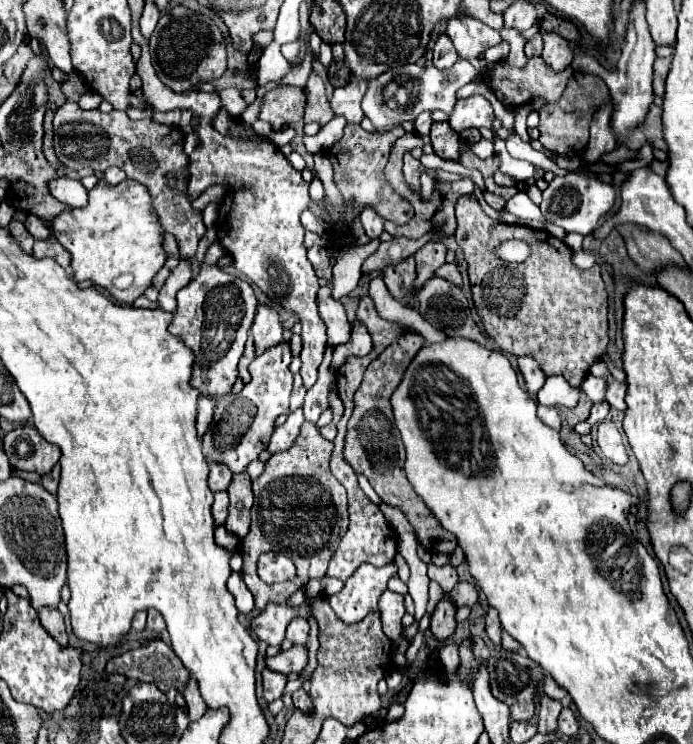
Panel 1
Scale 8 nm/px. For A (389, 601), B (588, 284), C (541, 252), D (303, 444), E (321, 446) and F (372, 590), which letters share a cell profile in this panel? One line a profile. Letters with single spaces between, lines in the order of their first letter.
A
B C
D E
F

